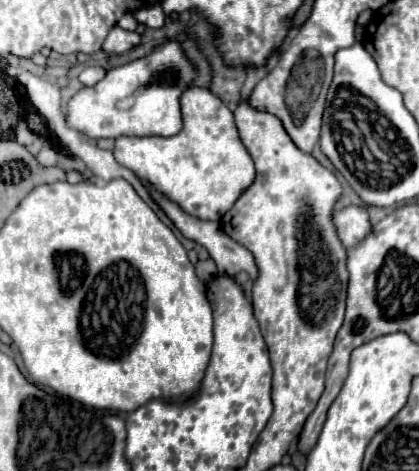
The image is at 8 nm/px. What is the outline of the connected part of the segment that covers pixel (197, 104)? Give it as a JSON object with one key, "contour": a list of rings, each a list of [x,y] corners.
{"contour":[[[188,87],[180,95],[182,129],[172,137],[118,137],[116,161],[148,181],[184,213],[218,221],[254,181],[254,161],[238,139],[232,111],[208,89]]]}

